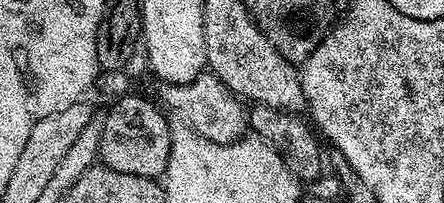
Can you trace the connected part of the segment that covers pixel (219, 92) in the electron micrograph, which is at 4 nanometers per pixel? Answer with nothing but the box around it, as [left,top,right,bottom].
[159,71,249,143]

